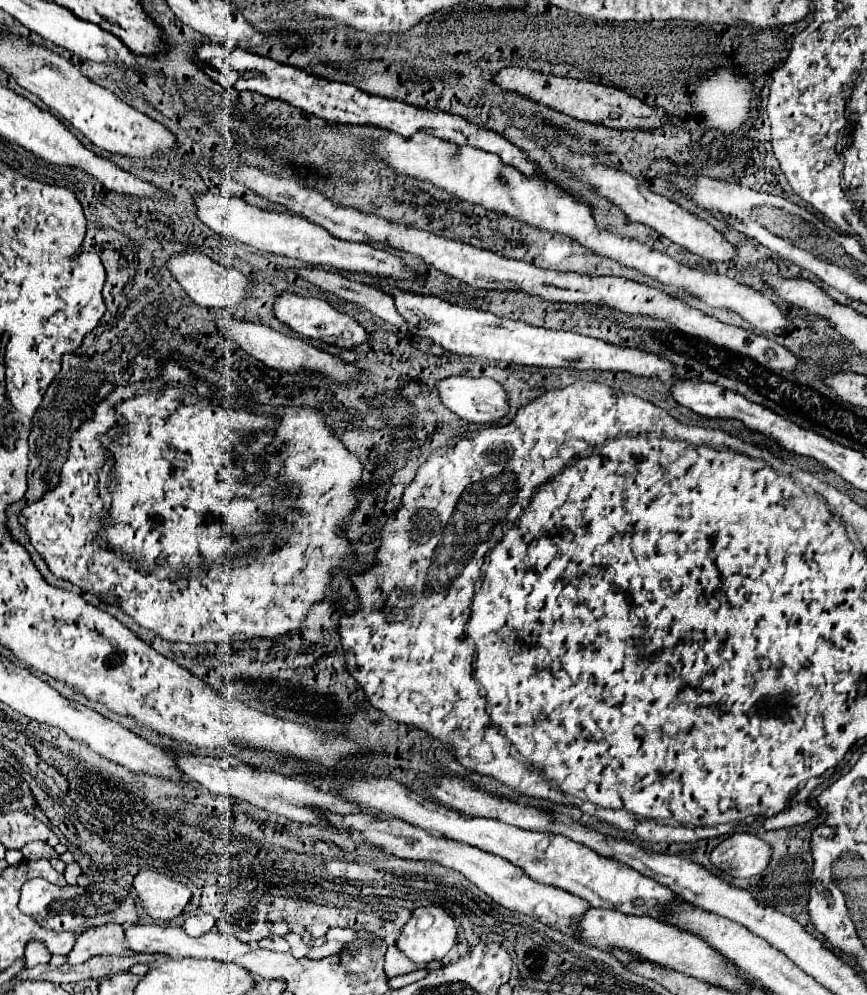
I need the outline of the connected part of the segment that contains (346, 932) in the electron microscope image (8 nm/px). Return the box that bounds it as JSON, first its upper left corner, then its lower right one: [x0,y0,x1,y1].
[326,927,356,943]

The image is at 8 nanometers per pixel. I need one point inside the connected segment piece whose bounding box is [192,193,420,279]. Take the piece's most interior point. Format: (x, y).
(285, 234)

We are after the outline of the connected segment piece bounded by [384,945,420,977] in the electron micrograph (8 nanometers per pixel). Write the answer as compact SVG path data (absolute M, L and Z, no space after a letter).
M390 945L386 951L386 963L384 963L384 971L388 977L398 977L410 971L416 971L420 965L416 965L414 961L410 961L396 945Z

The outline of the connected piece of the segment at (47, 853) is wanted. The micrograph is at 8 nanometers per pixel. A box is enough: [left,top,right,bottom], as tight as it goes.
[22,841,58,861]

